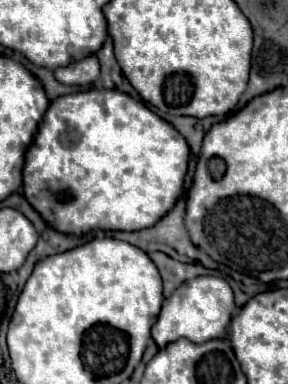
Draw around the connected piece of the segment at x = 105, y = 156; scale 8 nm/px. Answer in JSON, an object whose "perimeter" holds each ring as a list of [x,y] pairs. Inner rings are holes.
{"perimeter":[[[83,90],[59,96],[47,108],[39,132],[25,156],[23,194],[43,220],[59,232],[143,230],[163,218],[183,190],[189,162],[187,140],[143,102],[119,90]]]}

